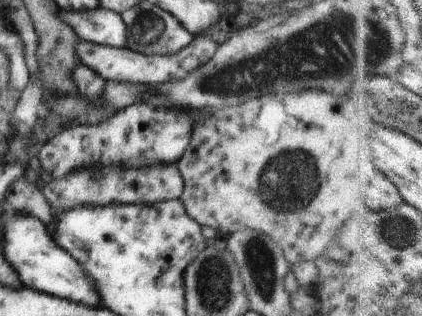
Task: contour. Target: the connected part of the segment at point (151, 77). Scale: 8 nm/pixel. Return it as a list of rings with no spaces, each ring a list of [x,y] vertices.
[[[195,35],[193,41],[181,51],[169,57],[157,57],[157,55],[141,55],[133,53],[129,49],[119,49],[119,47],[103,47],[95,43],[81,40],[76,43],[76,56],[80,63],[93,69],[97,75],[103,79],[115,79],[115,81],[147,81],[147,83],[159,83],[159,81],[173,81],[173,79],[183,79],[191,70],[206,64],[213,57],[218,48],[220,39],[207,38]]]

